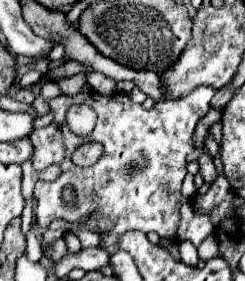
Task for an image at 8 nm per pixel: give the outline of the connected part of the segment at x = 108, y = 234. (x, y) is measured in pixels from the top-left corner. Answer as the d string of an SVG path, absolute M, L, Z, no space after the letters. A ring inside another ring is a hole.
M83 86L75 96L59 94L49 100L55 114L53 122L41 130L33 130L29 136L35 154L33 166L43 172L51 164L61 168L61 174L53 182L37 180L35 184L35 220L39 226L49 226L53 220L67 220L99 230L103 236L101 248L113 254L117 252L117 238L127 230L157 232L161 238L191 240L199 246L215 228L209 216L195 214L191 200L181 198L181 182L187 174L187 154L193 152L193 130L197 122L209 112L209 102L215 96L213 86L197 86L187 96L177 100L157 102L153 110L145 110L141 104L129 100L127 94L97 94L93 88ZM73 104L87 104L97 112L97 126L89 136L75 136L67 122L65 112ZM87 142L101 142L105 152L101 160L91 168L79 168L71 162L71 154L77 146ZM63 186L75 186L75 204L65 204L61 198Z

